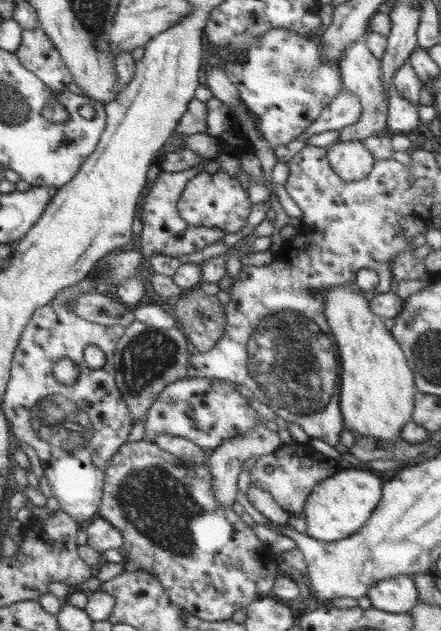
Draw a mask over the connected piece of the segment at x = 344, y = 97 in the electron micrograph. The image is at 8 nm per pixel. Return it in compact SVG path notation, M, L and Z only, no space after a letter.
M343 87L323 108L319 116L304 128L306 140L321 131L335 131L345 126L351 126L357 122L359 114L361 114L361 105L359 105L357 97Z

